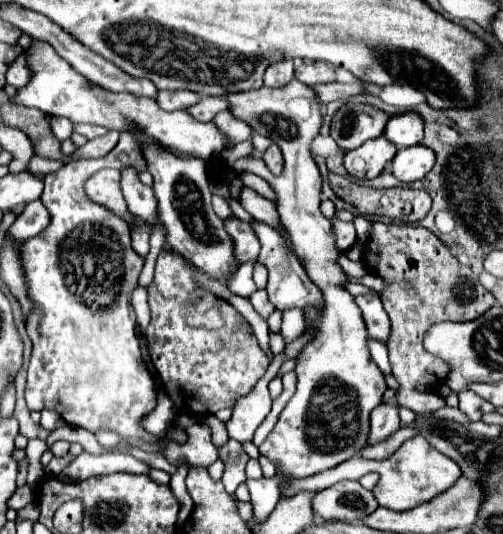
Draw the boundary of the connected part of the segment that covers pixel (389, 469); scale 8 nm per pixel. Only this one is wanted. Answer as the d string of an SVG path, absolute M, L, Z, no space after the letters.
M416 435L412 439L406 439L388 459L368 461L368 459L362 459L360 455L356 455L350 461L344 461L342 465L338 465L330 471L316 473L314 477L306 477L306 479L294 479L294 485L290 485L290 489L286 489L286 493L282 493L280 497L294 497L300 491L322 491L322 489L330 487L332 483L336 483L336 479L338 481L340 479L360 479L362 475L372 473L372 471L380 475L380 479L372 491L374 491L378 503L392 511L408 511L408 509L414 509L414 505L430 501L432 497L450 489L462 475L462 471L458 469L458 465L454 465L454 461L450 461L450 457L438 453L420 435Z

